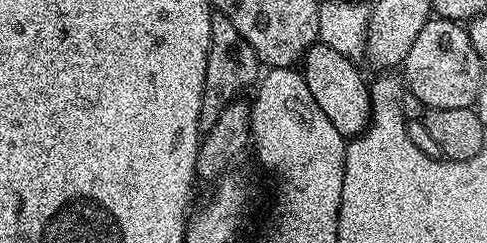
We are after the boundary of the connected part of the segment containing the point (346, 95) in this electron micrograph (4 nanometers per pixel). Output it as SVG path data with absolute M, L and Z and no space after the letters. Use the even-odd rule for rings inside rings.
M316 42L301 61L301 71L305 86L309 86L309 94L313 94L313 99L317 101L317 106L321 106L325 118L329 118L329 122L333 122L333 126L337 126L345 138L360 136L371 120L371 90L355 64L352 57L338 53L331 46L320 42Z

